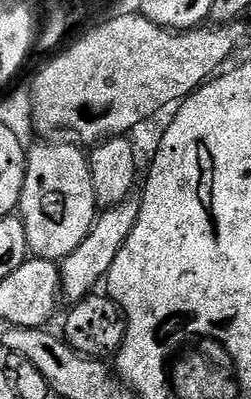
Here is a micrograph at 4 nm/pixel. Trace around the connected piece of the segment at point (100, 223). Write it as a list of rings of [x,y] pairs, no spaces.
[[[127,200],[118,206],[103,209],[94,219],[94,227],[88,232],[88,236],[69,256],[61,259],[60,273],[62,275],[61,297],[67,303],[79,302],[87,298],[89,294],[99,289],[100,283],[105,279],[106,273],[112,268],[112,260],[120,253],[120,248],[132,236],[132,228],[136,228],[136,220],[140,216],[140,201]]]

